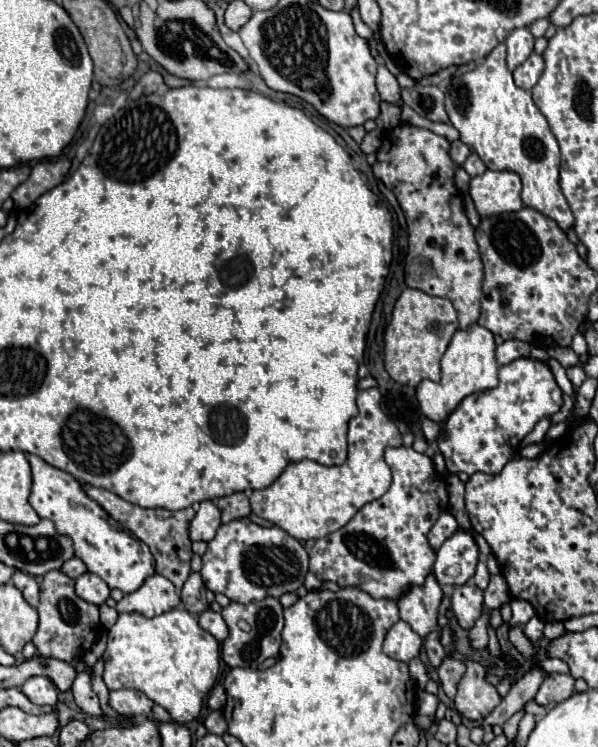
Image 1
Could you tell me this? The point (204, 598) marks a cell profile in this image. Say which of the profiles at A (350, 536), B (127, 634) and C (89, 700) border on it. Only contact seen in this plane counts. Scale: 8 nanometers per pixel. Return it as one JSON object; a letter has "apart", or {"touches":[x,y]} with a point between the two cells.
{"A":"apart","B":{"touches":[188,611]},"C":"apart"}

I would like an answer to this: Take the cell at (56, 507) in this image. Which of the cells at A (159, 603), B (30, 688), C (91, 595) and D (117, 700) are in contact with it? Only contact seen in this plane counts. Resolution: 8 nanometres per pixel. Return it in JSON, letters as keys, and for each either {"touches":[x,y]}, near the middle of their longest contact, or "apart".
{"A":{"touches":[140,585]},"B":"apart","C":{"touches":[101,578]},"D":"apart"}

